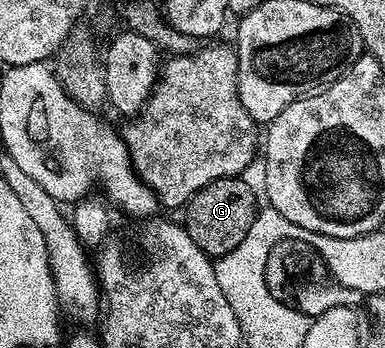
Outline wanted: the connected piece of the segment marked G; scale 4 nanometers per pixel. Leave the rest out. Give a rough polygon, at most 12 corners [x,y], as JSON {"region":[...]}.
{"region":[[241,176],[203,186],[183,227],[211,258],[251,230],[257,196]]}

